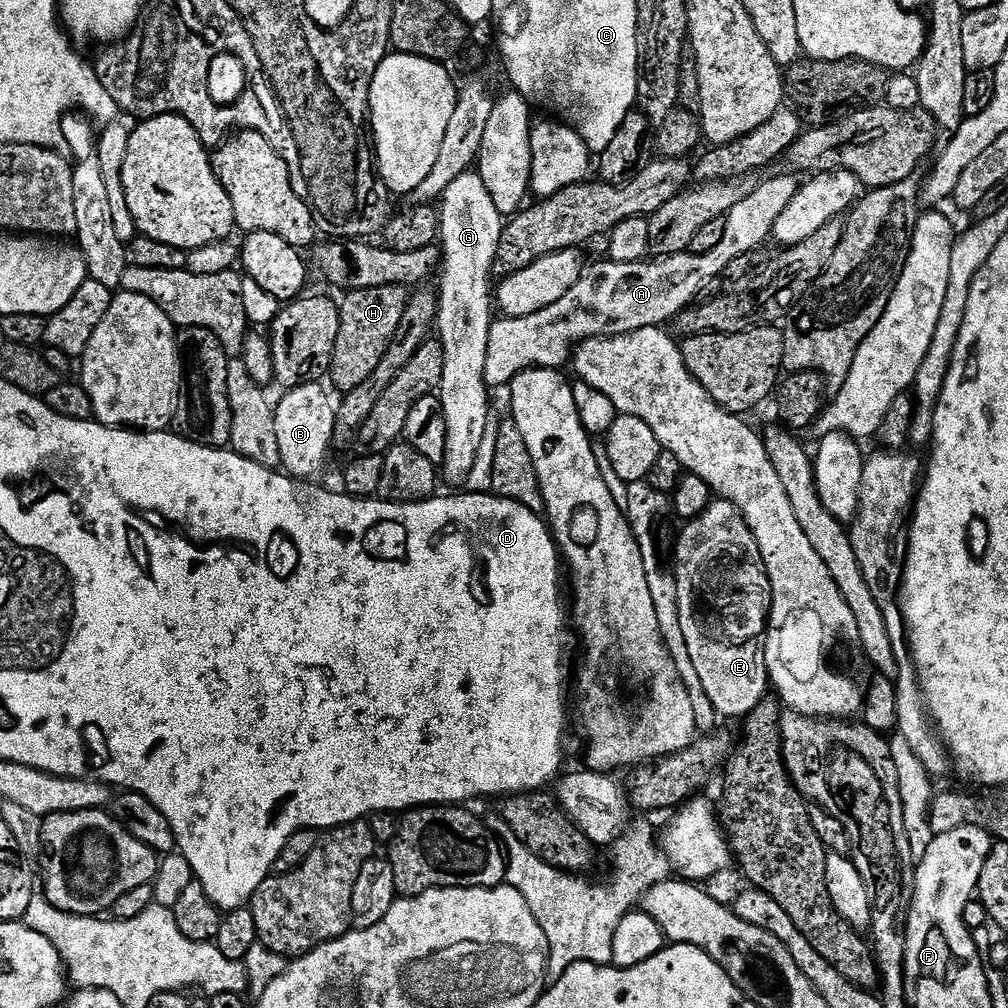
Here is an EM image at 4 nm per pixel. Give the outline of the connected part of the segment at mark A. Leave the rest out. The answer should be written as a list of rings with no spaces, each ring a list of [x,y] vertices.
[[[772,176],[769,180],[761,179],[756,189],[738,202],[734,210],[730,210],[724,217],[726,222],[726,234],[722,234],[722,242],[714,246],[706,254],[694,254],[691,250],[679,252],[673,256],[661,256],[649,259],[647,262],[628,263],[626,261],[612,261],[609,258],[602,259],[601,264],[590,263],[583,269],[577,284],[569,289],[558,302],[538,310],[537,313],[525,317],[510,317],[493,319],[490,326],[490,338],[486,350],[486,368],[484,370],[484,383],[493,389],[511,385],[512,379],[525,372],[527,368],[555,368],[563,369],[569,363],[570,357],[576,347],[584,340],[592,340],[595,336],[621,336],[637,332],[643,328],[658,328],[675,321],[676,315],[683,308],[689,307],[697,299],[696,296],[712,279],[723,277],[726,266],[734,262],[734,258],[752,256],[755,248],[763,246],[770,240],[774,226],[778,222],[782,210],[790,206],[798,187],[798,180],[792,176]]]

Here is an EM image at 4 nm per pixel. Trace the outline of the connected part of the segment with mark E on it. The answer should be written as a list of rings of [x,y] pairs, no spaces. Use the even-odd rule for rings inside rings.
[[[713,499],[698,518],[683,525],[676,540],[678,610],[683,637],[686,638],[691,661],[698,670],[706,695],[721,717],[743,718],[755,710],[769,695],[770,681],[764,657],[764,633],[768,631],[768,612],[772,608],[772,587],[746,518],[728,500]]]

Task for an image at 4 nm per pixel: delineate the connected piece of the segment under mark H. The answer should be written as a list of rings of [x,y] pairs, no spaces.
[[[391,284],[370,290],[349,292],[339,301],[340,325],[338,326],[338,342],[334,342],[334,354],[330,377],[332,384],[340,394],[345,394],[361,385],[370,374],[377,369],[378,362],[386,354],[386,348],[398,330],[404,308],[408,304],[409,289]]]

